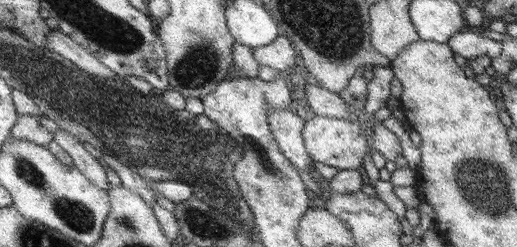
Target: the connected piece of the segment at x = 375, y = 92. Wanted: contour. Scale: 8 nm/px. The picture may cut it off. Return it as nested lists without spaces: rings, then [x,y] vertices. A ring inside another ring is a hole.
[[[375,66],[368,77],[368,100],[364,106],[368,120],[374,118],[374,113],[386,107],[386,102],[391,96],[391,82],[394,80],[394,71],[390,66]]]

